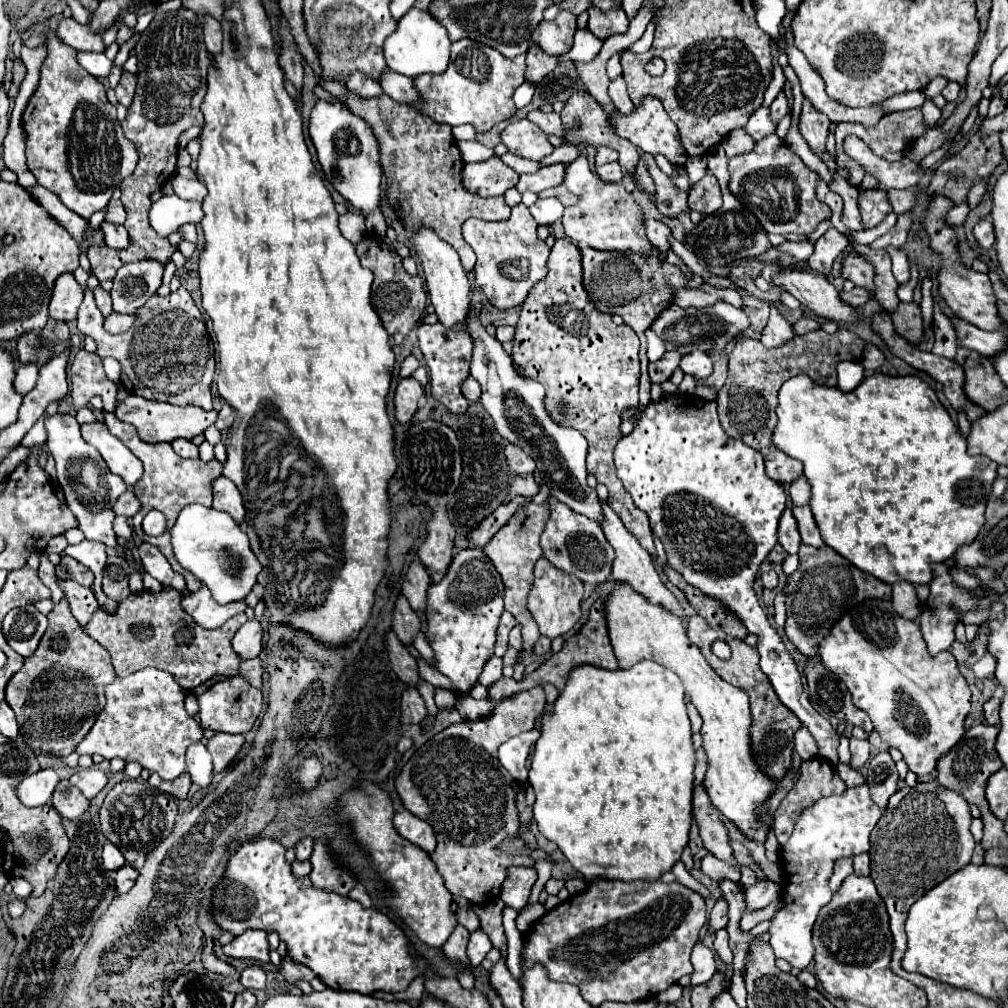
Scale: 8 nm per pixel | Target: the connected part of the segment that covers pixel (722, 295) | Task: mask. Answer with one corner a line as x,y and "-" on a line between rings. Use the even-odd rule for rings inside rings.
700,286
696,290
678,290
674,292
674,304
678,306
694,306
694,308
704,308
716,302
728,302
732,306
742,308
742,296
736,290
726,290
726,288
714,288
714,286

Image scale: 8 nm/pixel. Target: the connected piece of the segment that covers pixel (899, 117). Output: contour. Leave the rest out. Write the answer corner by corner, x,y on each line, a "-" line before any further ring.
920,108
886,114
886,116
880,118
880,122
878,122
876,126
872,126
872,128
864,128
862,124
856,124
856,122
840,122
840,124
836,124
836,130
834,130
834,134
836,134
836,162
848,170
848,176
850,176
850,178
848,178
848,180
850,180
848,184
850,184
850,186
858,186
858,184
862,182
862,178
864,178
864,170
862,170
858,164
848,162
848,158
844,158
846,154
842,152
842,142
844,142
844,138
846,138
848,134
860,136
860,138
874,150
876,156
880,156
880,158
884,158
884,160
898,160
898,158
904,156
906,146
908,146
910,142
914,142
916,138
920,138
926,130
928,130
928,126
924,124
924,118
922,118

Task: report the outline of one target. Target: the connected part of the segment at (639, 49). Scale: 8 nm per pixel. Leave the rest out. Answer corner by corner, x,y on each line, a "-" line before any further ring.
650,21
646,28
645,33
643,34
643,38
635,42
634,45
628,48
628,50
636,54
647,52
652,45
654,39
654,32
655,32
654,21

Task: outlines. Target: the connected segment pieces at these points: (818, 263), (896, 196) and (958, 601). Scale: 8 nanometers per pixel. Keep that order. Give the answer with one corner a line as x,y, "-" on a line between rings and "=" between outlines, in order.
836,228
828,230
822,238
818,238
818,240
814,242
814,252
812,252
812,256
808,258
808,264
810,264
814,270
818,270
818,272
828,274
834,258
844,250
846,244
848,244
848,240
846,240
=
908,188
908,190
888,190
886,192
890,198
890,206
896,214
904,214
914,206
914,196
916,196
916,188
=
934,564
932,566
932,572
934,572
934,578
930,582
930,598
928,602
924,604
922,608
922,616
920,616
920,628
922,628
922,634
924,634
924,640
928,644
928,652
932,656
936,656
938,652
944,652
950,648
950,644
954,642
954,624
960,620
954,612
950,612
950,608
954,606
956,610
972,610
972,608
988,608
990,606
990,600
980,600
976,602
972,592
968,590
960,590
950,574
948,574
948,566
946,564

